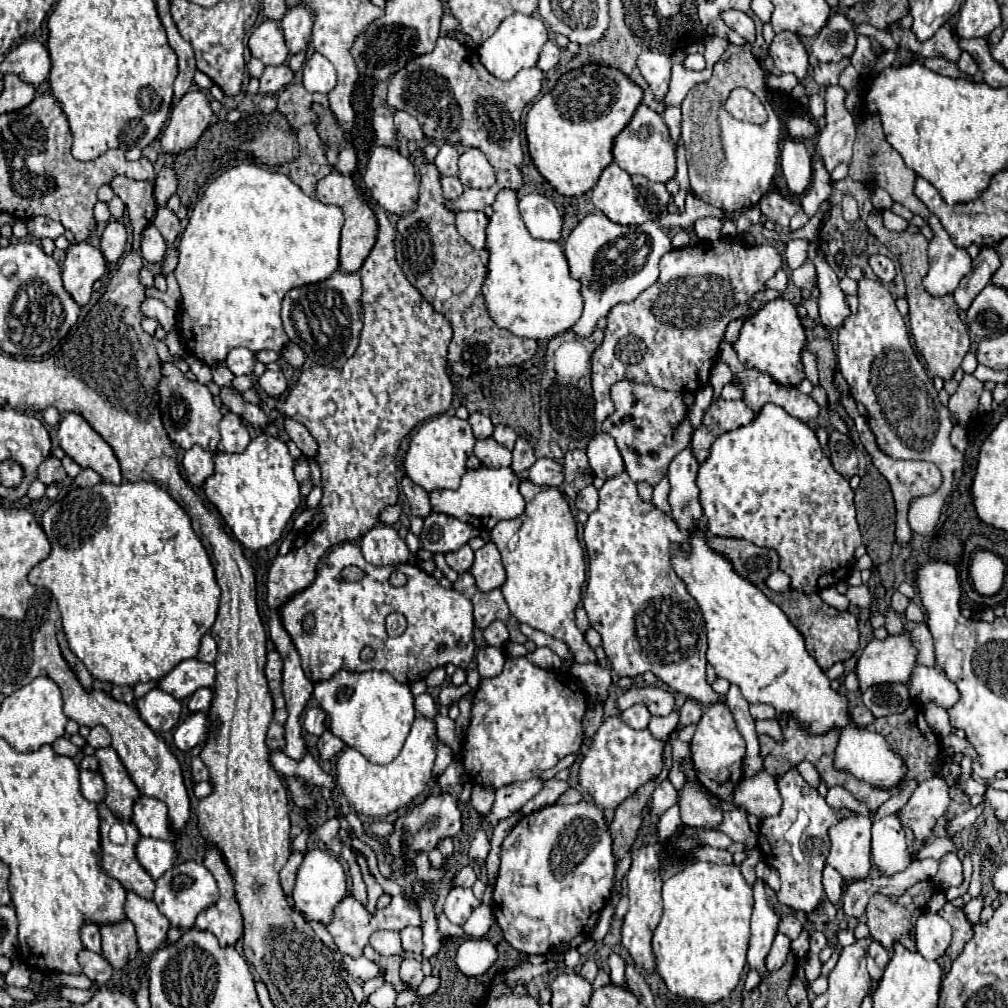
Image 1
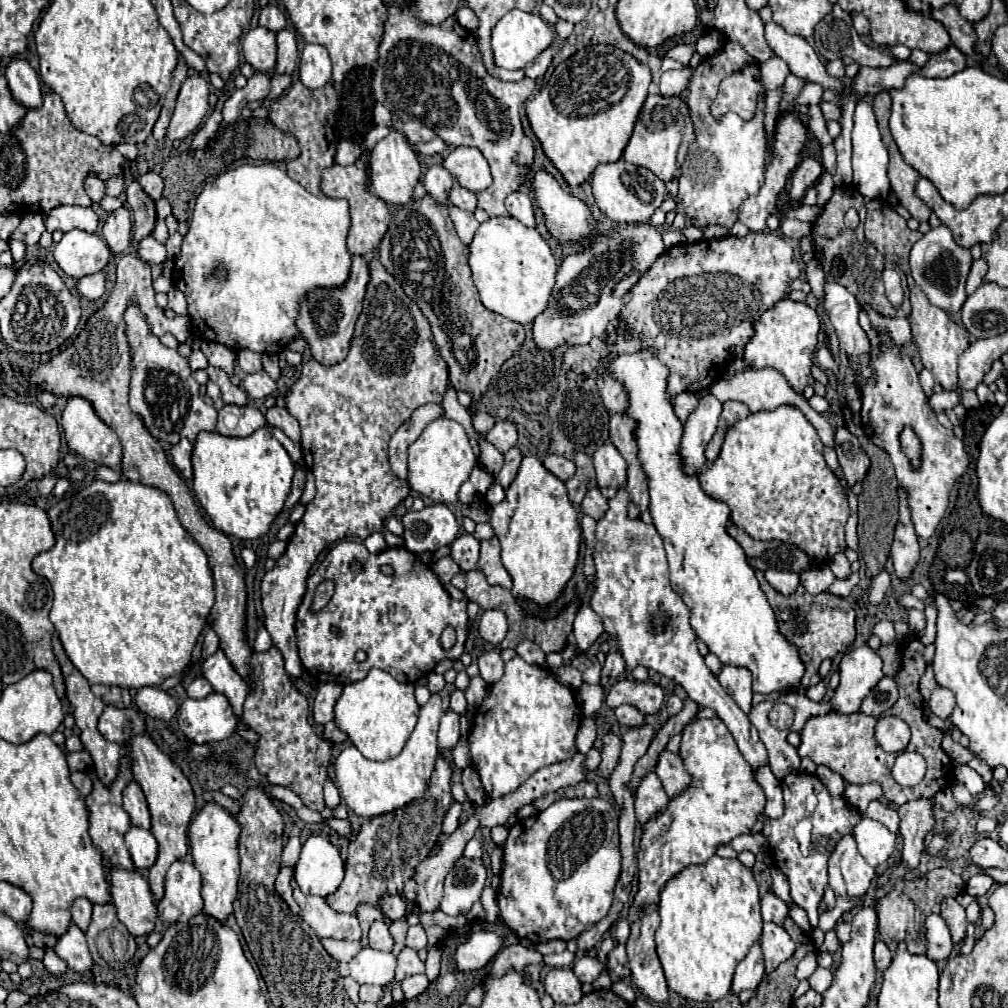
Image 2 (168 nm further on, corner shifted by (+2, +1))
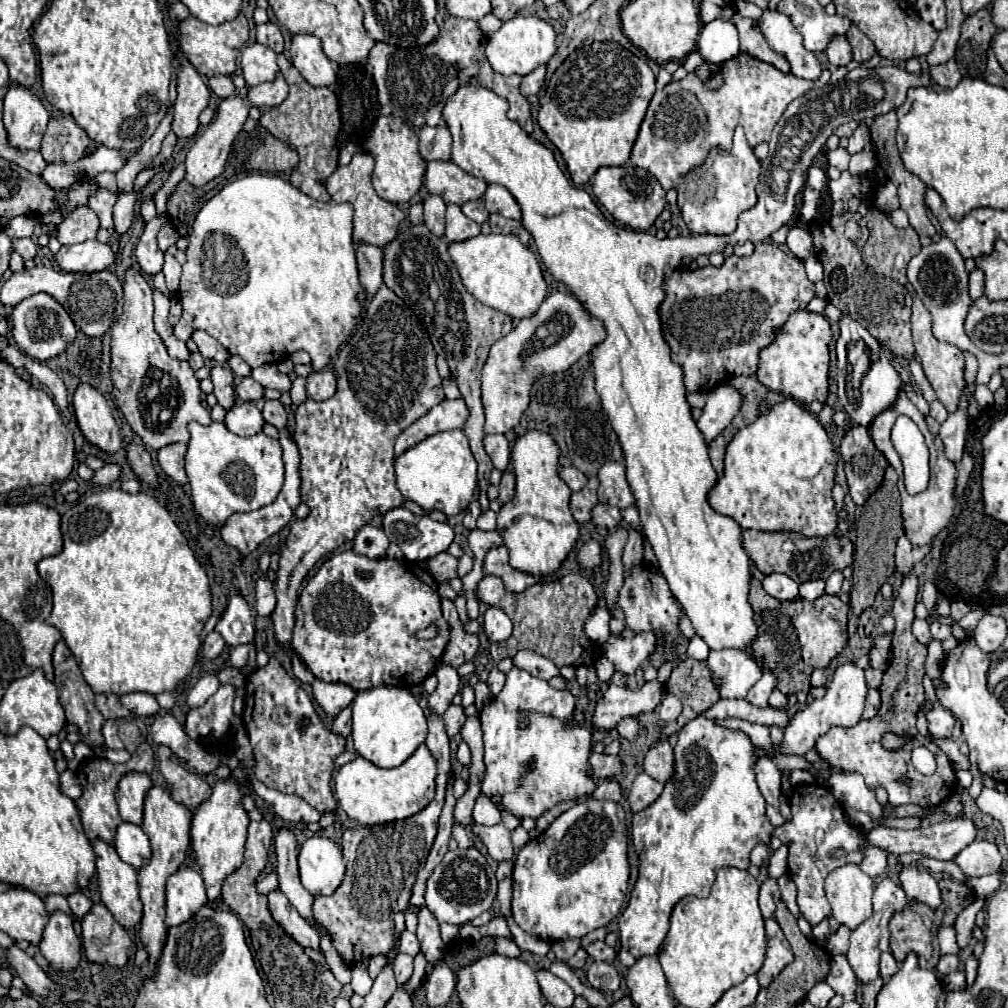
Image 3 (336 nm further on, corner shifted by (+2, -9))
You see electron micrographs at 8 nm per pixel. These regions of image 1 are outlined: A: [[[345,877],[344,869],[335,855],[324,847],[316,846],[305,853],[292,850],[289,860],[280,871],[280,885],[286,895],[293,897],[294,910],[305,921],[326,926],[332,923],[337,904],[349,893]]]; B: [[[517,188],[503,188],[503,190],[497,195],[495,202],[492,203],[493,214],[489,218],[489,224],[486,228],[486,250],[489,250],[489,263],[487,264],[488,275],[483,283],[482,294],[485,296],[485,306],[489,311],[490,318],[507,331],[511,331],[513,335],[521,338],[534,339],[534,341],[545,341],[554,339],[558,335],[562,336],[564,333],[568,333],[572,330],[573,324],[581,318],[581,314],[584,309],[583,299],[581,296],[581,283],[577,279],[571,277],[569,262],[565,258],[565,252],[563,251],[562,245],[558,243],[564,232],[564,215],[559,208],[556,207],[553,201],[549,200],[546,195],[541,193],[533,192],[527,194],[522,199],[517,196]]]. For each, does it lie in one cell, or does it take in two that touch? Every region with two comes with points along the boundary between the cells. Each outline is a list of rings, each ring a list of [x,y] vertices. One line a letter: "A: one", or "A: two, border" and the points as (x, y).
A: two, border (303, 853), (295, 875), (290, 896)
B: two, border (519, 199), (517, 210), (528, 232), (535, 238), (557, 242)

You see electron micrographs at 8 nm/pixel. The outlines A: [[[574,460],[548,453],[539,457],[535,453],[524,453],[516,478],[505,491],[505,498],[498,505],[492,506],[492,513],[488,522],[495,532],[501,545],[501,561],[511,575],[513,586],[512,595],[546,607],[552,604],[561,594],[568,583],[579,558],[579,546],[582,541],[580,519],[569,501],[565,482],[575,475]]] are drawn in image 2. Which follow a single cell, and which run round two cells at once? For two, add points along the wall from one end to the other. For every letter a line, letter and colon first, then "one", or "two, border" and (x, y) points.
A: two, border (541, 458), (542, 463), (564, 482)

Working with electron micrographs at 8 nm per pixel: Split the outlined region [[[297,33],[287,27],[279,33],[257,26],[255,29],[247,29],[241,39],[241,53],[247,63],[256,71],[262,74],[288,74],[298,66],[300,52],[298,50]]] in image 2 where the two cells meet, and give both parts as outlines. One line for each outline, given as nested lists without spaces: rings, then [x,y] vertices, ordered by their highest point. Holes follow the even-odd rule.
[[[261,26],[245,30],[241,53],[256,72],[273,74],[277,62],[276,33]]]
[[[287,27],[276,33],[277,62],[274,74],[291,75],[298,66],[300,52],[298,50],[297,33]]]

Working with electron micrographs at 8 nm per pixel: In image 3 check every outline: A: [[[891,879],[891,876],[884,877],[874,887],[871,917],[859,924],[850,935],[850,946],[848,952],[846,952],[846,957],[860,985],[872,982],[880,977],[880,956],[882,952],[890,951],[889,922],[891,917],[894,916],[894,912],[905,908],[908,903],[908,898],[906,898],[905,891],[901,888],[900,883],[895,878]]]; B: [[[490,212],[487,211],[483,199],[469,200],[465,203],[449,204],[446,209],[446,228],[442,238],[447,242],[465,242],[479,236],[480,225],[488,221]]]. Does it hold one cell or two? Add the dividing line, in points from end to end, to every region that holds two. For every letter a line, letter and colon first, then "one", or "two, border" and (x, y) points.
A: one
B: two, border (460, 205), (460, 209), (479, 225)

